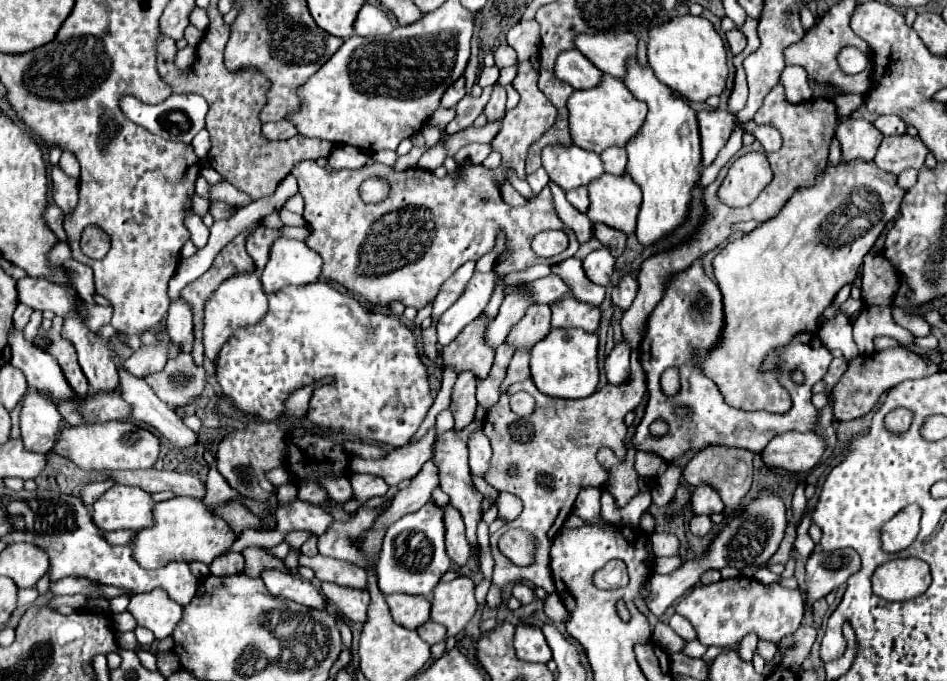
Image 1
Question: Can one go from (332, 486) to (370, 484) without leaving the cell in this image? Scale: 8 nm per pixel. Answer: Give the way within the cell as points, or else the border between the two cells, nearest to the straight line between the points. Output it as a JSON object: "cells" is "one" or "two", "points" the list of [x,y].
{"cells":"two","points":[[343,505],[348,504],[352,500],[354,500],[354,493],[352,490],[349,475]]}

